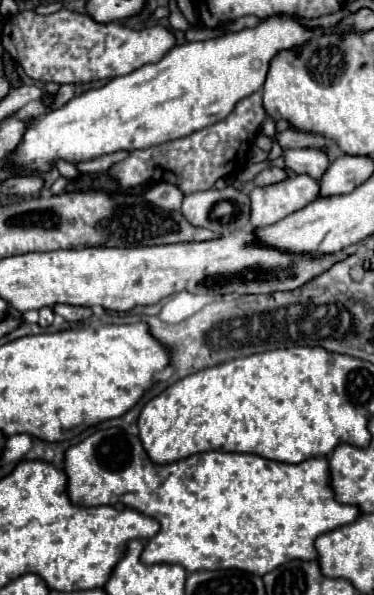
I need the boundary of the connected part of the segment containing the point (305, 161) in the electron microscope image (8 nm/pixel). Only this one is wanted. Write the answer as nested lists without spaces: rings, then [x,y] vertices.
[[[302,148],[302,150],[286,150],[284,152],[286,168],[292,168],[296,174],[310,174],[316,180],[322,180],[324,172],[330,166],[326,152],[316,148]]]

